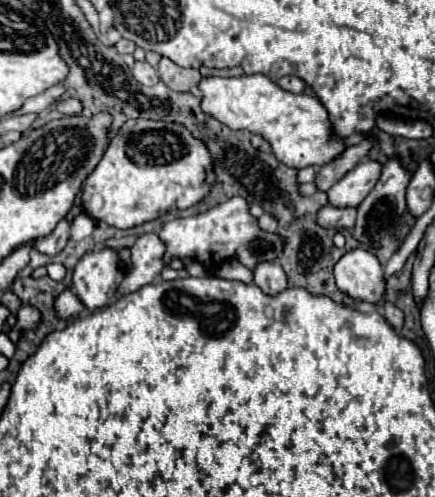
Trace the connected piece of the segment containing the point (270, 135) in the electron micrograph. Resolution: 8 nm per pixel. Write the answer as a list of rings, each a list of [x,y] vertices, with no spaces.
[[[240,75],[228,79],[204,77],[198,83],[198,89],[202,93],[200,107],[206,115],[212,115],[230,129],[246,129],[262,135],[284,165],[296,169],[304,169],[308,165],[320,167],[344,145],[344,141],[332,135],[328,113],[314,95],[288,93],[266,75]]]

